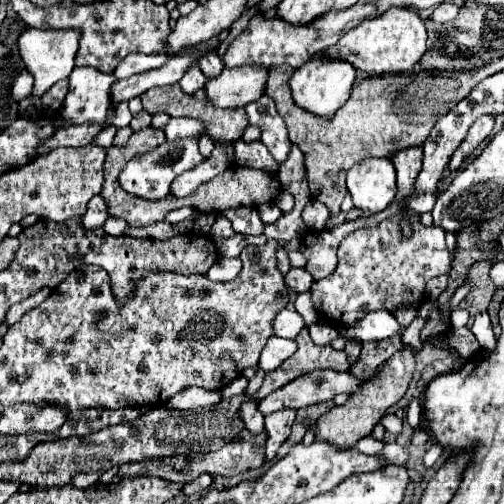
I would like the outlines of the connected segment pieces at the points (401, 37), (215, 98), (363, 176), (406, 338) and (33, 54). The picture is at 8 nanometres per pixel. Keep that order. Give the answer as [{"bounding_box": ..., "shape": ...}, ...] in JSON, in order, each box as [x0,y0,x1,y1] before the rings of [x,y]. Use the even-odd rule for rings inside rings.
[{"bounding_box":[324,7,426,73],"shape":[[[392,7],[384,15],[366,19],[352,31],[348,31],[334,47],[324,51],[328,57],[338,57],[352,63],[366,73],[408,73],[426,53],[426,27],[416,11],[404,7]]]},{"bounding_box":[204,65,268,109],"shape":[[[244,65],[222,69],[218,79],[208,79],[204,91],[218,109],[244,107],[264,93],[268,69],[262,65]]]},{"bounding_box":[346,157,396,213],"shape":[[[386,157],[356,163],[346,177],[352,201],[364,213],[384,211],[396,197],[396,169]]]},{"bounding_box":[402,317,428,351],"shape":[[[416,317],[416,319],[402,331],[402,343],[404,343],[404,345],[410,345],[414,351],[420,351],[420,349],[422,349],[420,329],[424,327],[426,321],[428,321],[428,317]]]},{"bounding_box":[18,29,80,117],"shape":[[[26,29],[20,39],[18,39],[18,49],[20,55],[24,59],[26,69],[30,71],[30,75],[34,77],[34,91],[30,99],[20,101],[20,115],[28,117],[36,111],[42,109],[40,97],[44,91],[48,91],[56,81],[62,81],[70,75],[70,71],[74,69],[74,55],[78,51],[78,39],[80,33],[74,29],[62,29],[62,31],[42,31],[42,29]]]}]

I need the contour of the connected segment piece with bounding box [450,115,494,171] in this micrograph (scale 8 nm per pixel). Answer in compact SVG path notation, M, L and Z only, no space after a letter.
M482 115L472 123L466 139L460 143L458 151L454 151L454 155L450 159L450 171L458 169L468 153L472 153L484 139L492 137L492 127L494 127L494 117L490 117L490 115Z

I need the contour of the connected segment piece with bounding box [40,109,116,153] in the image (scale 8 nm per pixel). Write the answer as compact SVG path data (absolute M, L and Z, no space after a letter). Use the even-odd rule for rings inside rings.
M110 109L110 115L106 115L106 123L102 127L98 127L96 123L84 123L82 127L62 127L54 133L52 139L48 139L44 145L42 145L42 153L50 151L50 149L56 149L56 147L84 147L88 145L104 127L108 127L114 119L114 113L116 109Z

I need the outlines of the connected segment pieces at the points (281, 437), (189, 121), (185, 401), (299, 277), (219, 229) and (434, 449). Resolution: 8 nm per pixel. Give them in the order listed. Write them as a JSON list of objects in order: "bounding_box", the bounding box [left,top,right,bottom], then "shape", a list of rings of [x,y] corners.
[{"bounding_box":[266,411,296,459],"shape":[[[276,411],[266,417],[266,431],[268,431],[268,441],[266,441],[266,459],[274,459],[278,447],[286,441],[290,435],[290,427],[294,423],[296,411]]]},{"bounding_box":[164,117,206,139],"shape":[[[172,117],[164,127],[164,133],[168,139],[200,137],[204,131],[206,131],[206,125],[200,119],[192,119],[192,117]]]},{"bounding_box":[166,387,222,409],"shape":[[[188,387],[186,391],[180,391],[174,395],[174,399],[166,401],[166,407],[170,409],[196,409],[196,407],[208,407],[222,399],[220,391],[206,391],[200,387]]]},{"bounding_box":[284,269,314,293],"shape":[[[290,269],[288,275],[284,277],[284,281],[286,281],[286,285],[288,285],[292,291],[304,293],[304,291],[310,289],[310,285],[312,285],[314,279],[312,279],[312,275],[310,275],[306,269]]]},{"bounding_box":[211,217,235,238],"shape":[[[217,217],[211,227],[211,234],[215,237],[229,238],[235,234],[230,221],[223,217]]]},{"bounding_box":[424,443,442,467],"shape":[[[432,443],[432,447],[428,447],[428,451],[424,455],[424,465],[432,467],[440,459],[440,455],[442,455],[442,445],[440,443]]]}]

